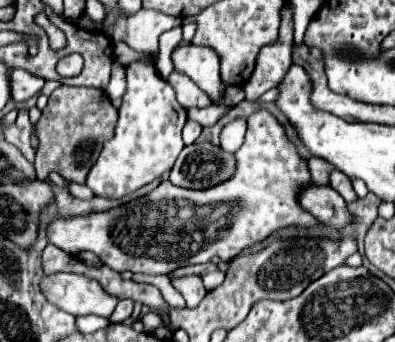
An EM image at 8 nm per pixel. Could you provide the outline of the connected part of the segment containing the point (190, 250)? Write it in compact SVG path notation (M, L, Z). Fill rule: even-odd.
M259 109L247 119L245 143L235 153L235 173L227 181L209 189L185 189L173 185L171 181L161 181L161 185L149 195L111 211L91 213L85 217L55 219L49 225L49 243L61 247L71 255L77 255L79 251L91 251L111 269L133 273L167 275L177 267L209 263L213 257L231 261L241 255L241 251L261 243L279 229L319 227L321 221L299 205L299 195L305 187L309 187L309 183L311 173L307 167L307 159L297 153L297 147L289 141L285 127L267 109Z

